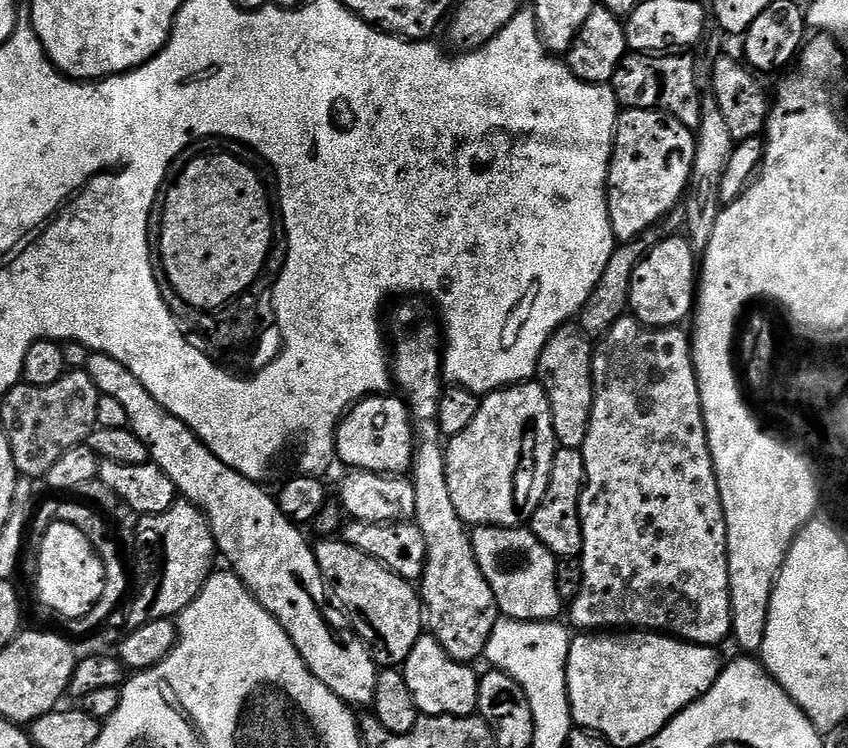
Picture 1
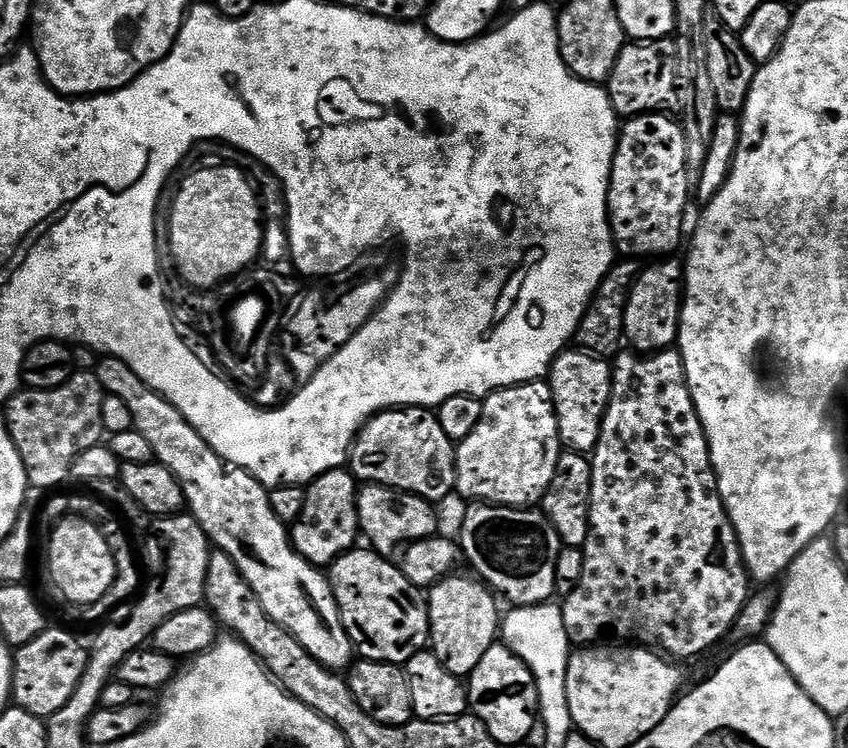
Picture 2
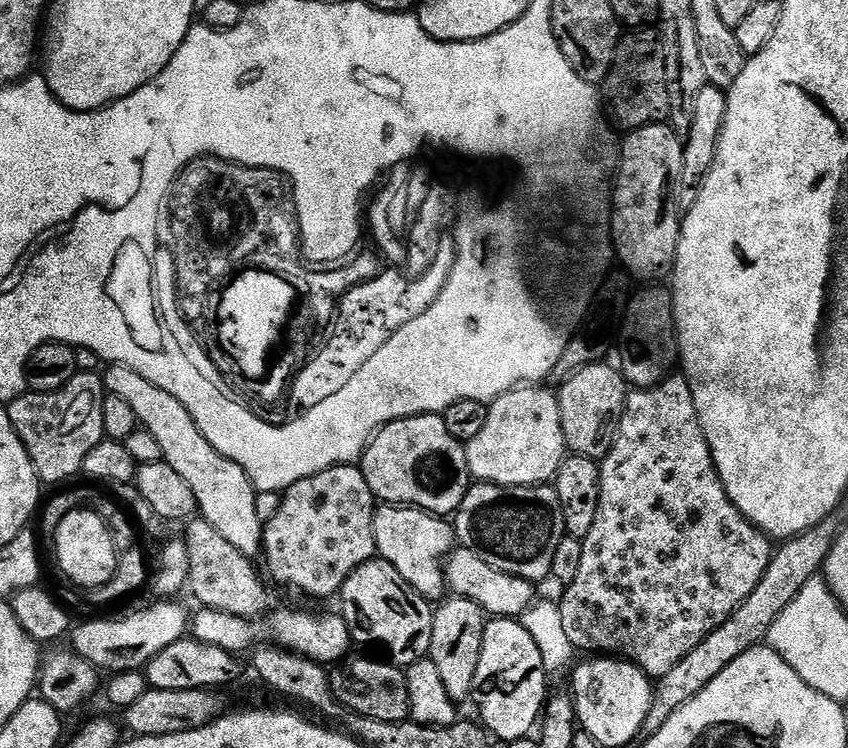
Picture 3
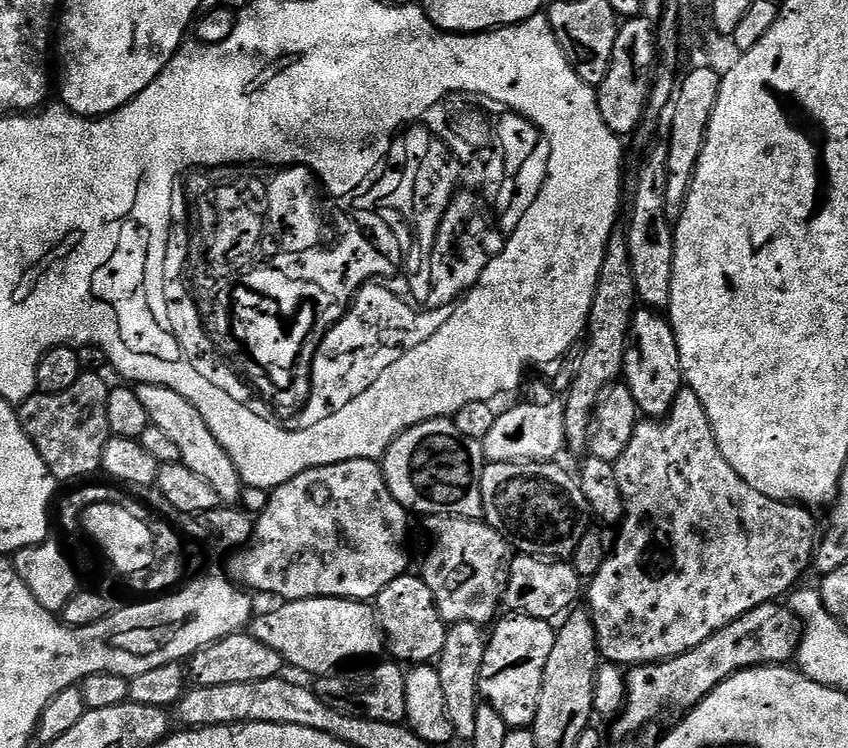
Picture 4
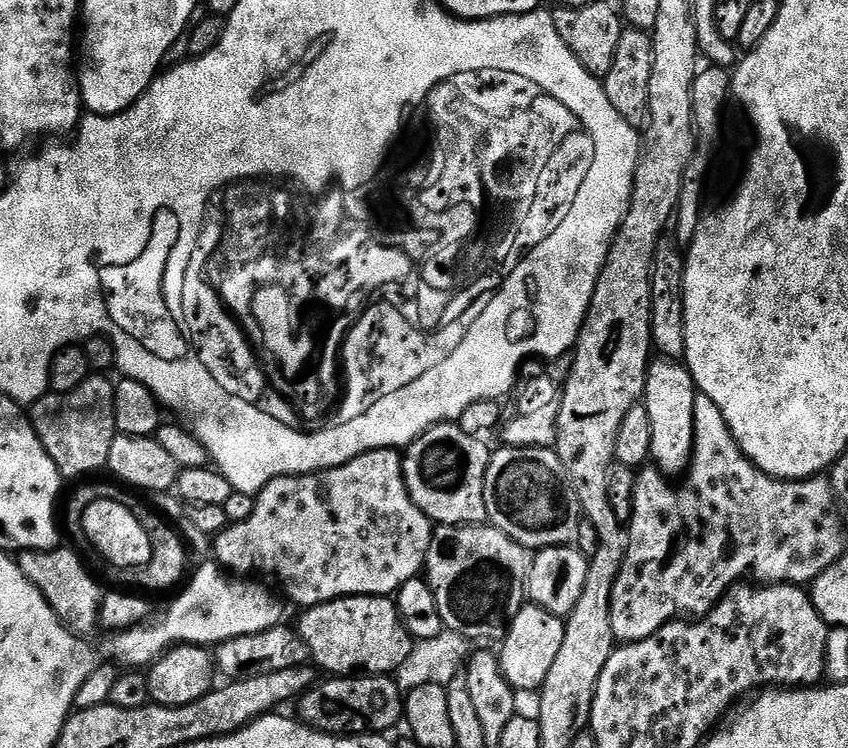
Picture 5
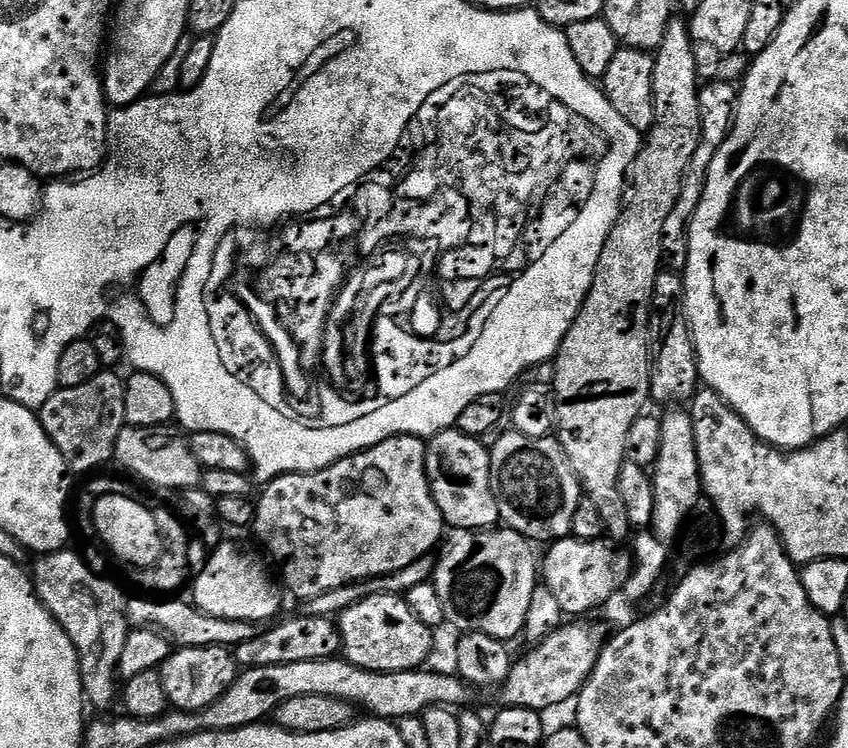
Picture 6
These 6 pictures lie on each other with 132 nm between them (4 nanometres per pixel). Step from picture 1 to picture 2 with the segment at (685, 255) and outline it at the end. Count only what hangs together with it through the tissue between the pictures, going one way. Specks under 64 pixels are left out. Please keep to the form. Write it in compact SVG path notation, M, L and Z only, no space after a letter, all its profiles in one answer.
M660 258L632 282L624 311L624 340L637 353L655 354L671 349L680 334L680 305L684 294L684 264L676 258Z

